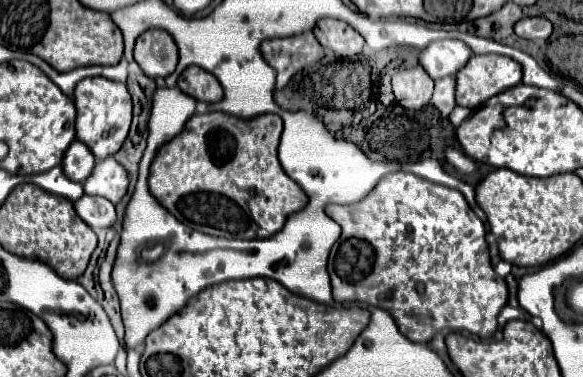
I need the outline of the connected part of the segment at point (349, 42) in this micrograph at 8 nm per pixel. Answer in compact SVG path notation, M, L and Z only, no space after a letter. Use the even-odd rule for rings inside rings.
M319 19L313 33L323 47L329 47L339 57L359 55L365 43L351 25L339 19Z

